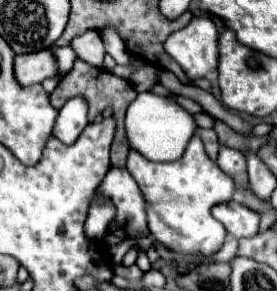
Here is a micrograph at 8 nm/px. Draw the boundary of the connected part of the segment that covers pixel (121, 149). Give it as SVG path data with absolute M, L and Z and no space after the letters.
M76 60L74 68L60 80L60 84L56 86L56 90L50 94L50 102L54 104L64 104L64 94L74 94L74 96L84 96L88 100L90 110L106 110L112 108L112 116L116 118L116 136L112 142L112 166L116 168L126 168L126 154L128 154L128 138L126 138L126 130L124 130L124 116L126 116L126 108L128 104L138 96L138 92L134 90L134 86L120 78L114 76L112 72L106 72L102 68L90 66L84 60Z

